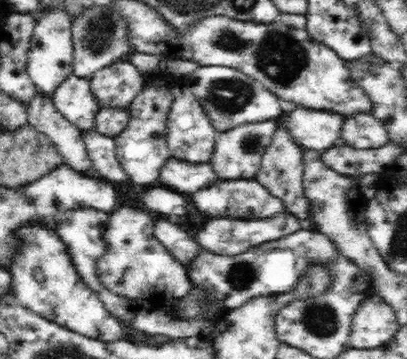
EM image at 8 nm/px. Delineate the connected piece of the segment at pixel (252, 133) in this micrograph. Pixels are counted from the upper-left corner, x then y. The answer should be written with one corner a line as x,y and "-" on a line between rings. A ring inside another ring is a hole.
264,118
258,122
244,122
238,126
218,132
216,139
216,150
212,155
212,166
222,178
252,178
259,171
264,153
272,144
276,130
276,121
272,118

